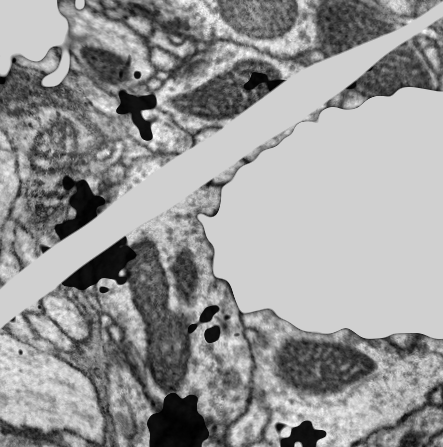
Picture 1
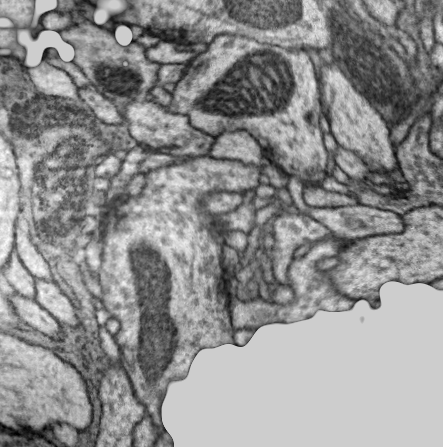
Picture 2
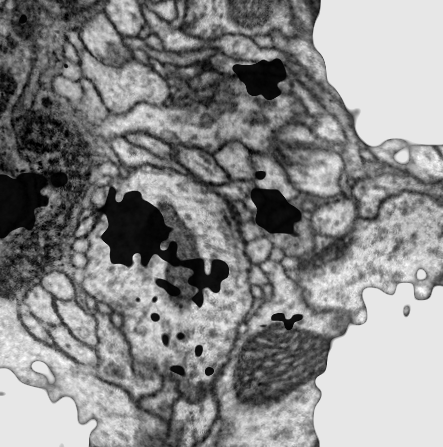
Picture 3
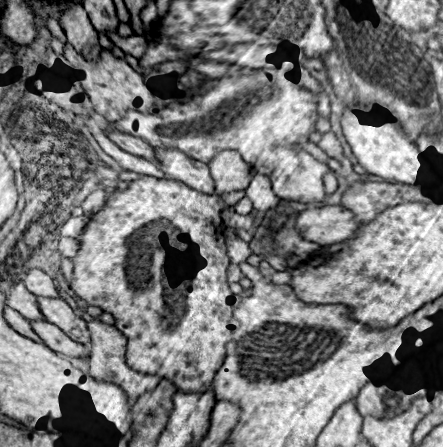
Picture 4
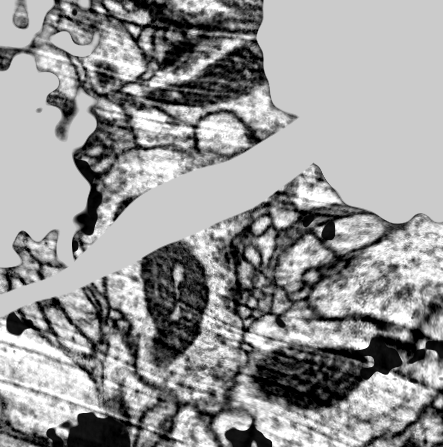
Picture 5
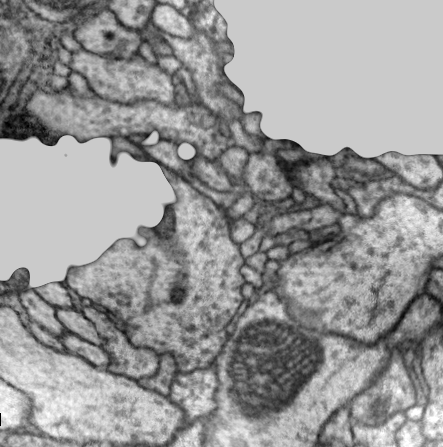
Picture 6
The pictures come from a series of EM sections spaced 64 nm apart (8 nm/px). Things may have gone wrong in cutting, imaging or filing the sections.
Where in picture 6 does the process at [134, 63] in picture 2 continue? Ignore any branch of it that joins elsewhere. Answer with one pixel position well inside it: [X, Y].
[124, 80]

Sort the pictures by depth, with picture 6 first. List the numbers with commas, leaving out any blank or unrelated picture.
6, 3, 4, 5, 1, 2

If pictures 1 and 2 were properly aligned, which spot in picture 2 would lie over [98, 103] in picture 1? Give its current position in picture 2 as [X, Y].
[106, 118]

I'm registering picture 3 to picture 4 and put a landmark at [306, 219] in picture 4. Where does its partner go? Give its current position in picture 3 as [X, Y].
[324, 211]

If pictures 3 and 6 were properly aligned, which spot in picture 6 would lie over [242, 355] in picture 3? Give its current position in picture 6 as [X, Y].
[239, 350]

